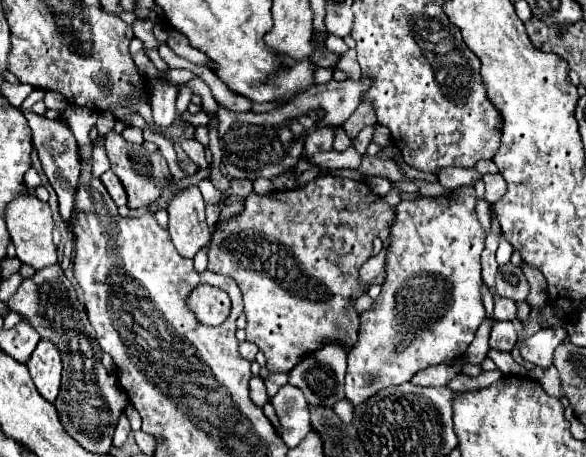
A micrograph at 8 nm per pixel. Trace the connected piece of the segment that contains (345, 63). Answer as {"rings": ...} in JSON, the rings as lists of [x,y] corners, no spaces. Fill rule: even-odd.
{"rings":[[[349,49],[337,63],[336,69],[342,70],[347,74],[347,78],[358,80],[362,74],[356,59],[356,50]]]}

